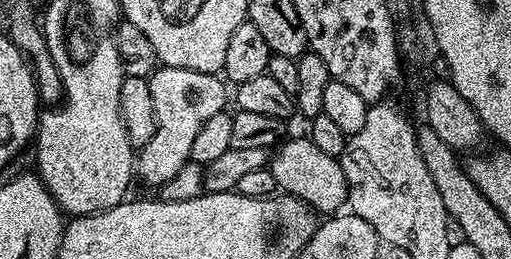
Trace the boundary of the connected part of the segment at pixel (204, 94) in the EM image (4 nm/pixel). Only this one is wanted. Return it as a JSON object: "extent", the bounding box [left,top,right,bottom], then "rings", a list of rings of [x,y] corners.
{"extent":[135,66,226,188],"rings":[[[161,66],[154,70],[148,80],[151,100],[155,100],[157,131],[147,145],[140,147],[139,157],[135,162],[135,174],[147,185],[159,188],[190,161],[191,144],[195,144],[199,128],[203,128],[203,124],[207,124],[211,116],[226,109],[226,83],[216,74],[170,66]]]}

